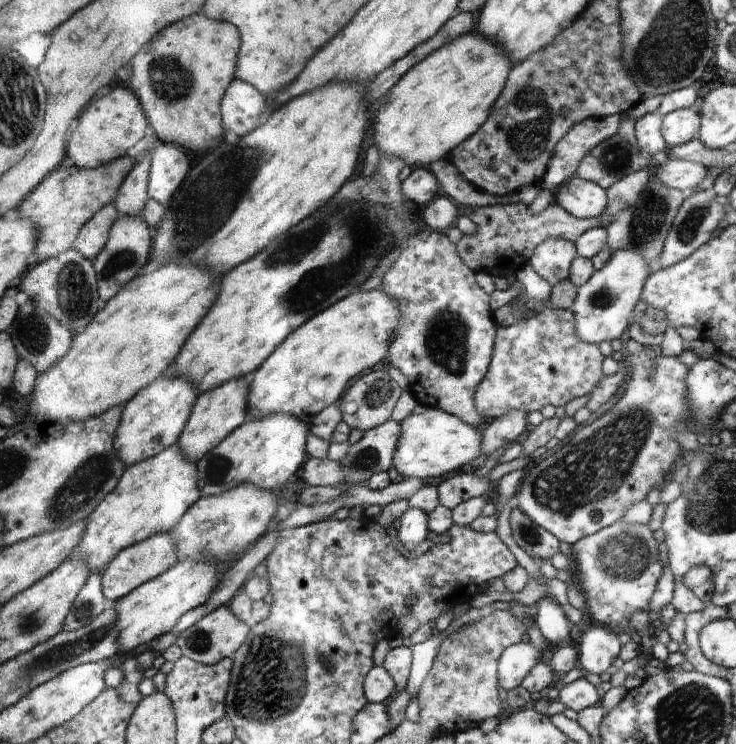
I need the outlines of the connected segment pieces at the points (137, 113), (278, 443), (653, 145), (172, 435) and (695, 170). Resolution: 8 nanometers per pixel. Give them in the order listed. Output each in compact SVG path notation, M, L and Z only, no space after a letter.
M116 86L110 94L92 102L92 106L84 110L84 118L77 118L74 126L76 134L70 138L68 156L78 167L98 168L126 155L126 150L144 136L146 118L134 94L122 86Z
M268 414L264 418L246 415L243 425L224 438L210 453L202 457L196 468L200 496L220 496L240 484L252 484L260 490L274 490L296 474L306 460L308 424L286 414Z
M657 113L645 114L635 121L637 148L651 157L667 147L662 136L662 117Z
M162 374L160 378L156 378L156 382L148 384L131 398L124 405L122 421L115 437L115 449L124 466L132 466L138 461L154 457L174 445L186 428L192 406L195 406L198 396L190 382L168 378L168 374Z
M672 158L662 165L654 166L651 170L664 186L681 191L686 189L692 191L692 188L699 186L700 182L703 182L708 174L705 166L687 160Z

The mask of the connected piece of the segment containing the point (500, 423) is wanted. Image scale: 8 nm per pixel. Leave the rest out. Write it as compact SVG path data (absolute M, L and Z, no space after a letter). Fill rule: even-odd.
M512 410L511 413L503 414L491 421L484 430L483 446L480 450L481 461L496 450L504 448L506 444L522 439L530 429L526 417L527 412Z

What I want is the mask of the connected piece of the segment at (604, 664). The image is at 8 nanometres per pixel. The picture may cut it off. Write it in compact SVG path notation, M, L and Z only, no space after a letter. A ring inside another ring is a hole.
M589 624L582 632L580 643L575 644L578 651L578 665L585 673L602 674L618 658L621 649L620 640L607 626Z

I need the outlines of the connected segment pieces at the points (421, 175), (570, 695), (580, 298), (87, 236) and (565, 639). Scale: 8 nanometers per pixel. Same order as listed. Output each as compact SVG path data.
M425 167L412 170L401 186L402 196L406 201L420 208L425 208L427 203L432 202L434 196L438 194L435 174Z
M586 676L568 683L560 684L560 703L565 708L571 708L576 712L588 709L590 706L600 705L602 693L593 684L591 684Z
M634 248L616 250L610 260L592 274L586 285L577 287L571 312L575 315L576 334L580 340L599 345L605 340L619 339L630 324L632 310L638 304L640 294L643 294L642 286L647 284L647 280L648 262L642 252Z
M108 204L100 209L94 217L88 221L76 237L76 250L80 251L88 259L95 259L104 248L109 237L110 229L120 217L115 204Z
M550 594L545 595L535 603L538 608L535 615L535 625L550 646L567 647L573 644L570 637L571 624L564 616L562 607Z

